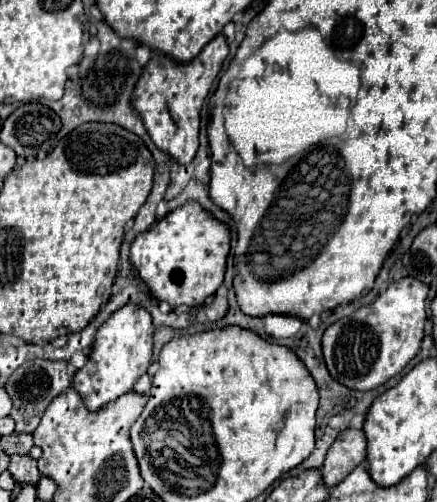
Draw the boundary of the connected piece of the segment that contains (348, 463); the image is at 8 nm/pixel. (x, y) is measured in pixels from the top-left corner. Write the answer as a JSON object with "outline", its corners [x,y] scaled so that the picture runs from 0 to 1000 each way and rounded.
{"outline":[[[796,853],[778,861],[769,880],[751,896],[751,908],[737,928],[746,968],[769,968],[819,924],[828,924],[838,916],[838,892],[842,892],[842,876],[838,876],[833,857]]]}

